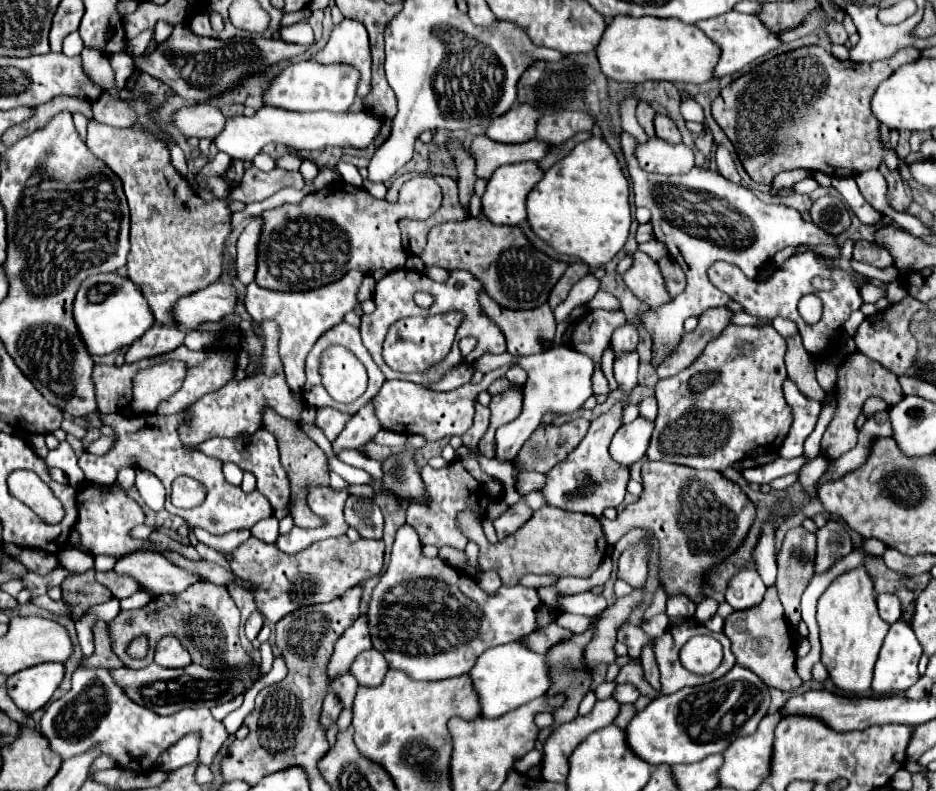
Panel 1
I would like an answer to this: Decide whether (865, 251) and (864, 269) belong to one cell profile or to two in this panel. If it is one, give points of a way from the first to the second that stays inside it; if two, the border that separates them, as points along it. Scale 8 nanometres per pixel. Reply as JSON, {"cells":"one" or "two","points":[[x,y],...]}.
{"cells":"two","points":[[852,259],[856,262],[869,264],[880,269],[885,269],[893,265]]}

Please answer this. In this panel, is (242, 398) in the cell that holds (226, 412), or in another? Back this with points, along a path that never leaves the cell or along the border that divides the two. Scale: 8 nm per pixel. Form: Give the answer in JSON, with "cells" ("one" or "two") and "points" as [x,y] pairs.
{"cells":"one","points":[[238,410]]}

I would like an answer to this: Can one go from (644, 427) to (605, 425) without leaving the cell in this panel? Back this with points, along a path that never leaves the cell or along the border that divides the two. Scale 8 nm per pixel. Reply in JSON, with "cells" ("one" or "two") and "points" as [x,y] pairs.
{"cells":"two","points":[[621,425],[609,443],[609,453],[614,462],[629,468]]}

